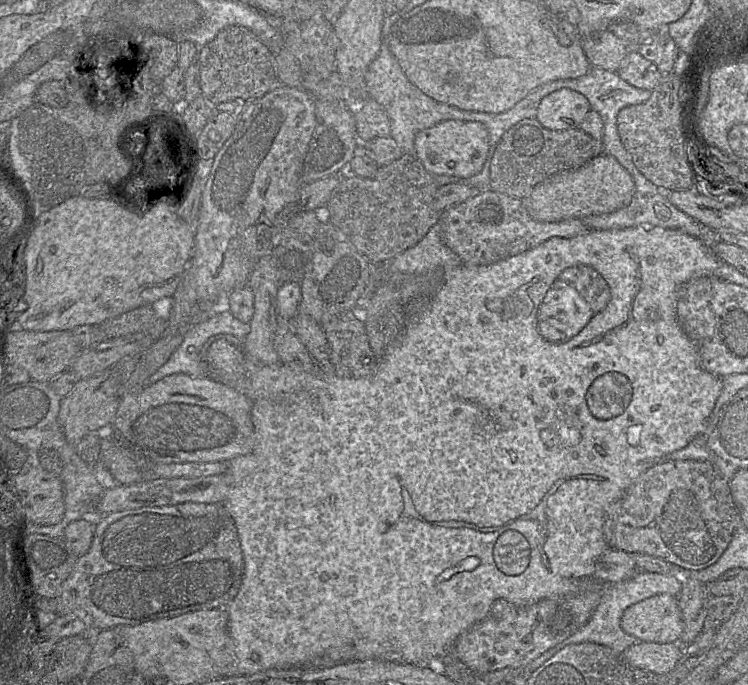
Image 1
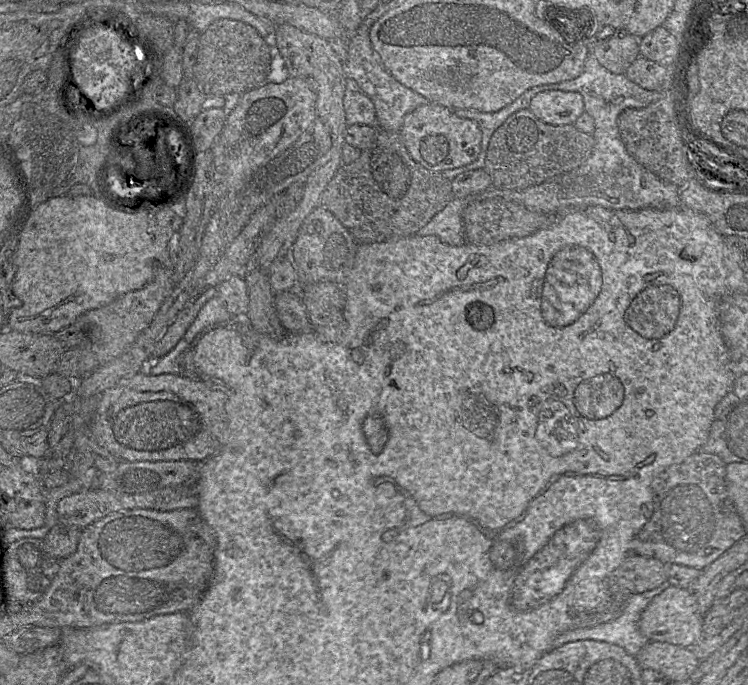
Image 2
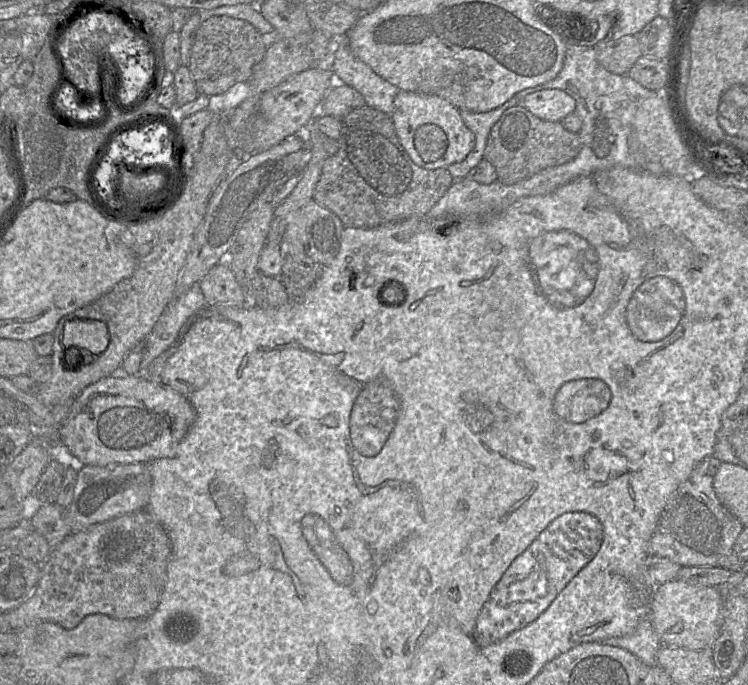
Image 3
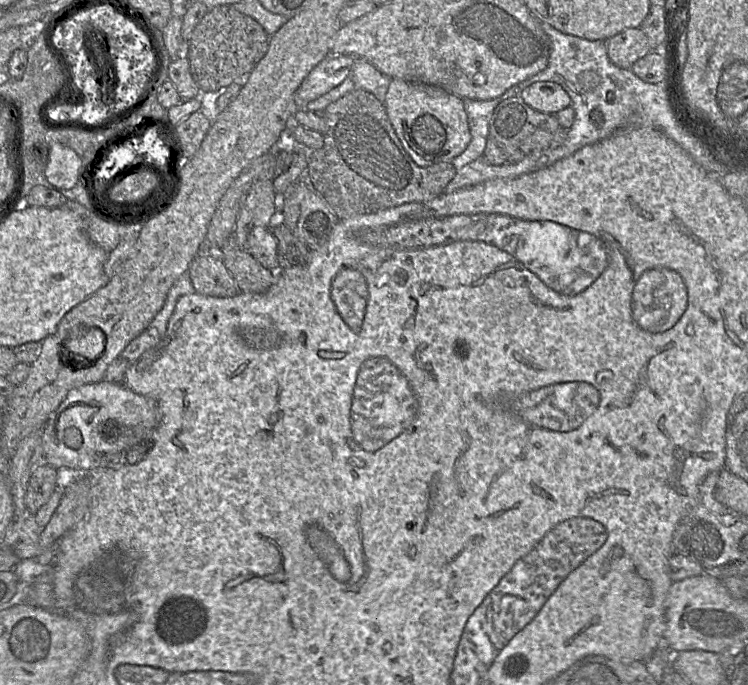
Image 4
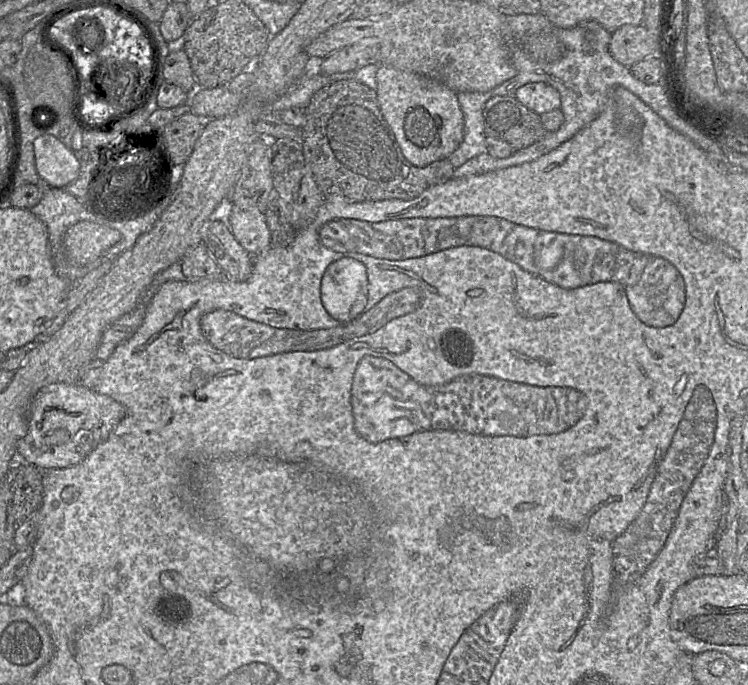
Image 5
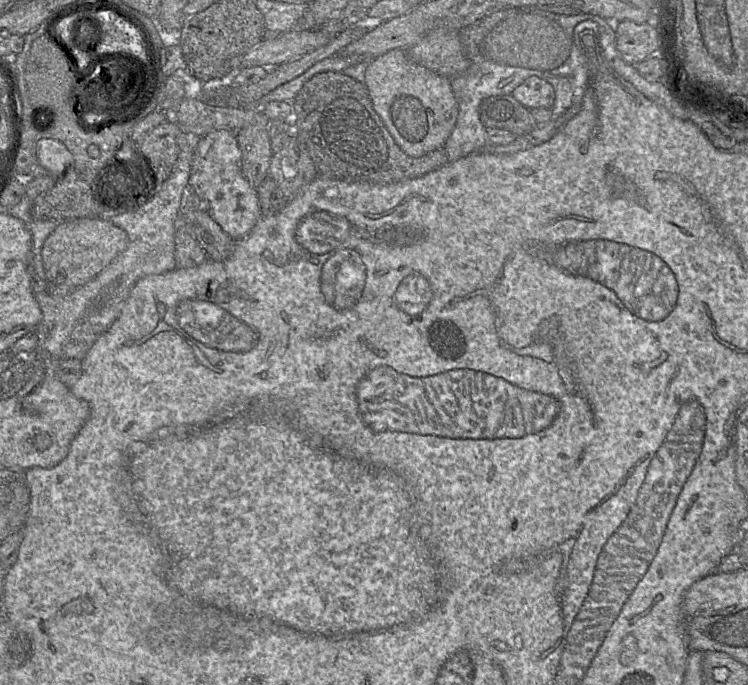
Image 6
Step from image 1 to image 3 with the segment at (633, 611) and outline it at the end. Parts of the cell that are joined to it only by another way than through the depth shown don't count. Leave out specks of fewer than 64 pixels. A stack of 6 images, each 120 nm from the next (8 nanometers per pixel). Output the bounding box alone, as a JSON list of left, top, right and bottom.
[650,579,724,650]

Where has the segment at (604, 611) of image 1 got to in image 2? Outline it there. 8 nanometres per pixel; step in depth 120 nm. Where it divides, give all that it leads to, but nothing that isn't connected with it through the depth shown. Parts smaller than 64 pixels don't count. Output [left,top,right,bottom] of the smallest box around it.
[552,581,670,657]

